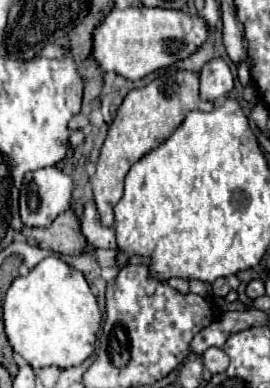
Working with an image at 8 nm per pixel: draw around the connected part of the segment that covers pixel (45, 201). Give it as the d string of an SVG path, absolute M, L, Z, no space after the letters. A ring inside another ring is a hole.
M55 166L29 172L23 180L19 210L25 226L45 228L71 206L71 178Z

